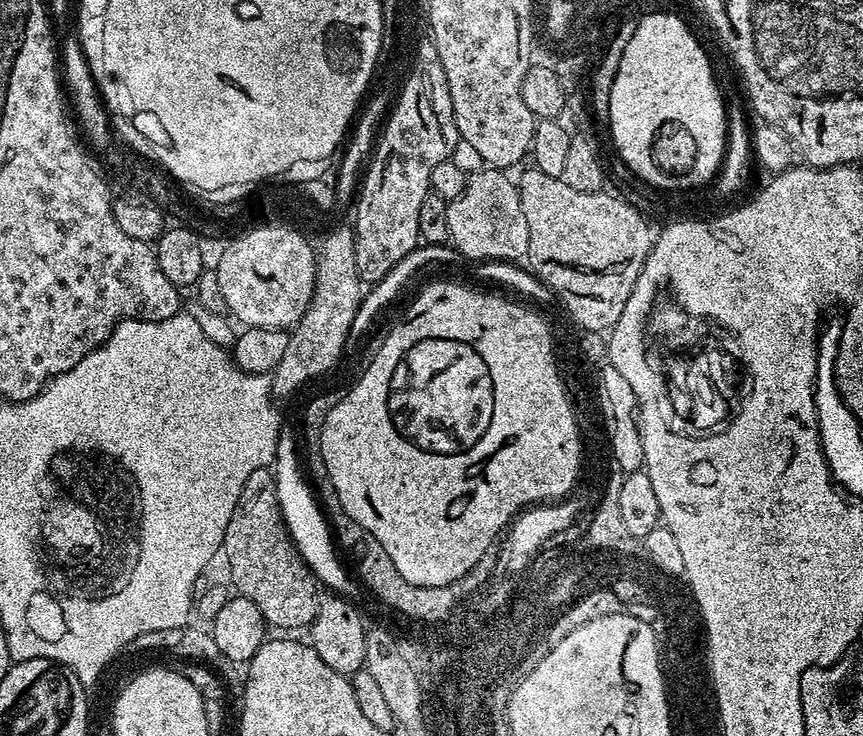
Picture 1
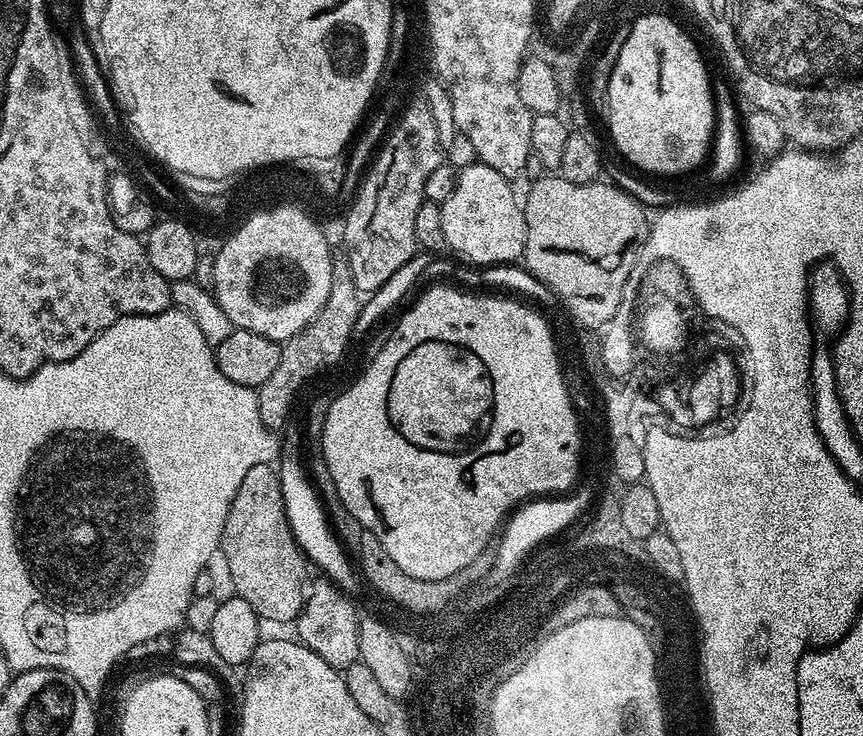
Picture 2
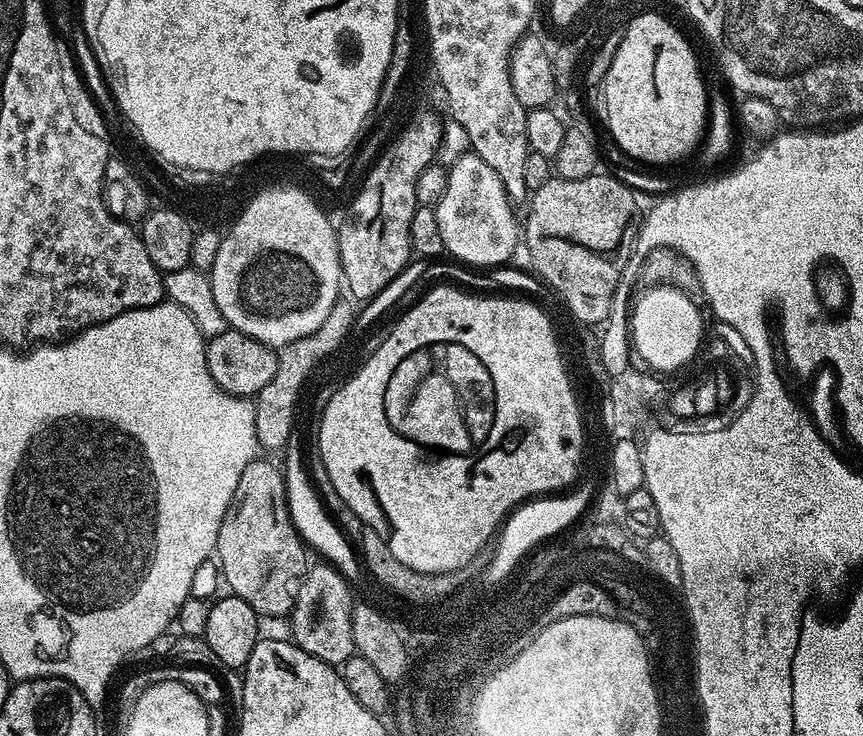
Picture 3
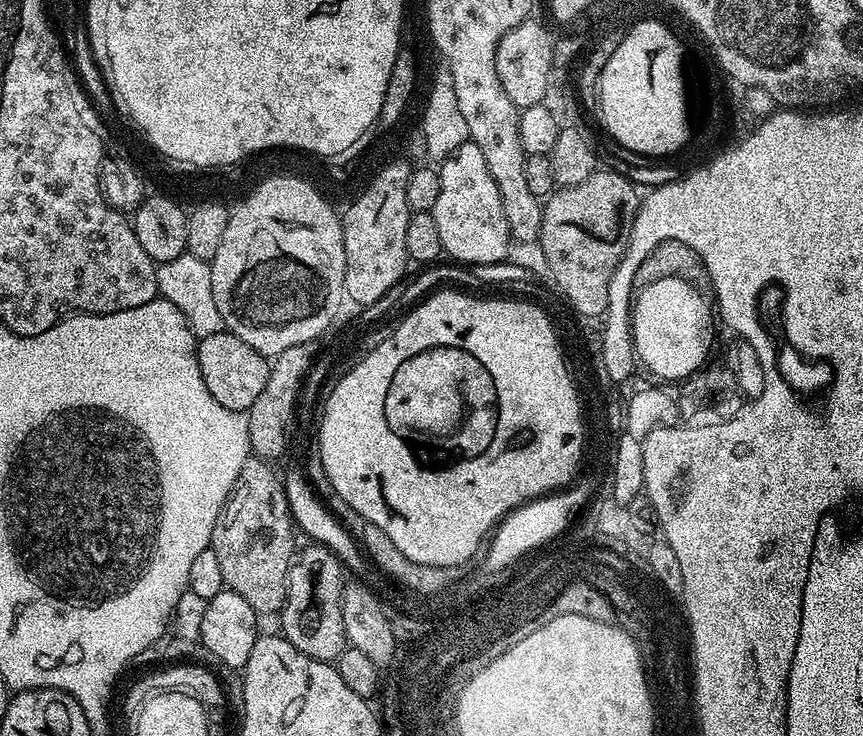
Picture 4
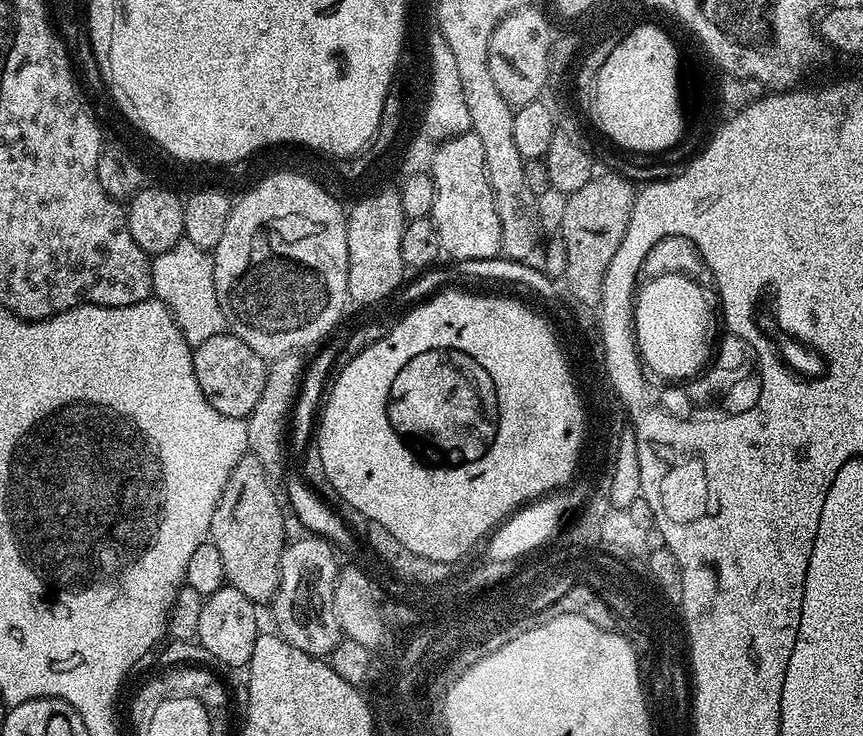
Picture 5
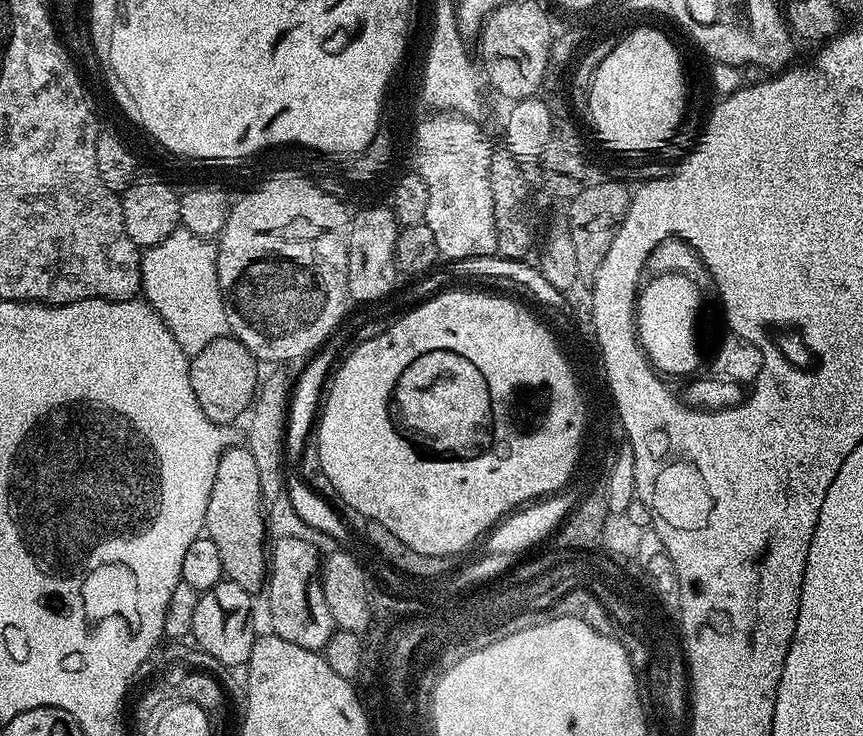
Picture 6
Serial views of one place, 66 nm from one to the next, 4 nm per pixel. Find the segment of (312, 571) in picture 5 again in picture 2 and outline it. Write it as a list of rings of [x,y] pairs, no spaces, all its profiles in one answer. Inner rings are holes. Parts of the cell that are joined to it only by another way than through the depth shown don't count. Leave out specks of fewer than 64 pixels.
[[[327,578],[319,579],[313,579],[307,589],[304,608],[294,621],[297,632],[295,635],[299,643],[305,644],[311,652],[318,654],[322,662],[326,662],[331,668],[343,670],[360,659],[358,626],[361,617],[356,616],[356,608],[352,605],[353,597],[349,593],[337,588]]]

